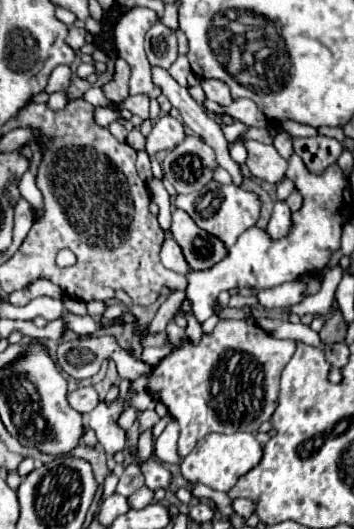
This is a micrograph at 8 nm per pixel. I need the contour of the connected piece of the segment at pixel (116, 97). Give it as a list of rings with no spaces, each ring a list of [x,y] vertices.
[[[123,58],[117,60],[115,76],[113,76],[113,80],[109,80],[103,86],[103,92],[113,104],[119,104],[123,98],[129,96],[129,66],[127,66],[127,62]]]

